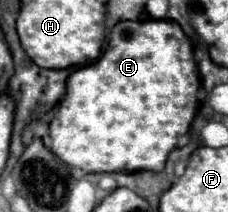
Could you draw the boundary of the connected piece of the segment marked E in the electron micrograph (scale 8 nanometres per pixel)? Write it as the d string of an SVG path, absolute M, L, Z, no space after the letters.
M134 20L134 22L122 22L122 24L116 24L110 32L110 38L108 40L108 46L104 50L104 54L88 64L88 66L82 66L78 70L74 70L68 80L66 80L66 96L64 100L58 104L58 112L54 116L54 120L50 122L50 138L52 138L52 152L68 166L74 166L74 168L80 168L88 174L100 174L100 172L136 172L136 170L152 170L152 172L160 172L168 160L168 154L176 148L178 144L178 138L188 134L190 130L190 122L196 114L196 106L198 106L198 88L200 88L200 78L198 78L198 66L196 66L196 60L194 60L194 54L192 54L192 46L186 38L186 34L182 32L182 28L178 24L174 24L172 20Z

